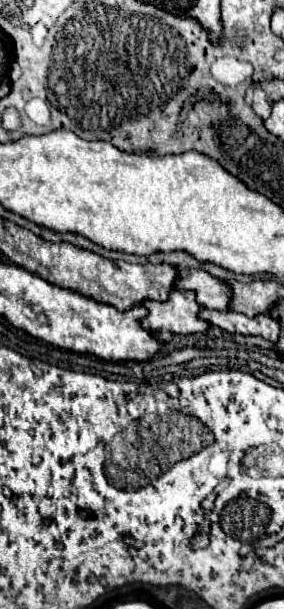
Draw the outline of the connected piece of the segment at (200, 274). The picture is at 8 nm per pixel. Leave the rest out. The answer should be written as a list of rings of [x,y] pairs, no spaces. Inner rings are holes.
[[[190,268],[186,274],[178,276],[174,282],[174,288],[180,290],[192,290],[196,294],[196,302],[202,308],[214,308],[214,310],[228,310],[230,302],[230,288],[210,276],[206,270],[200,268]]]

